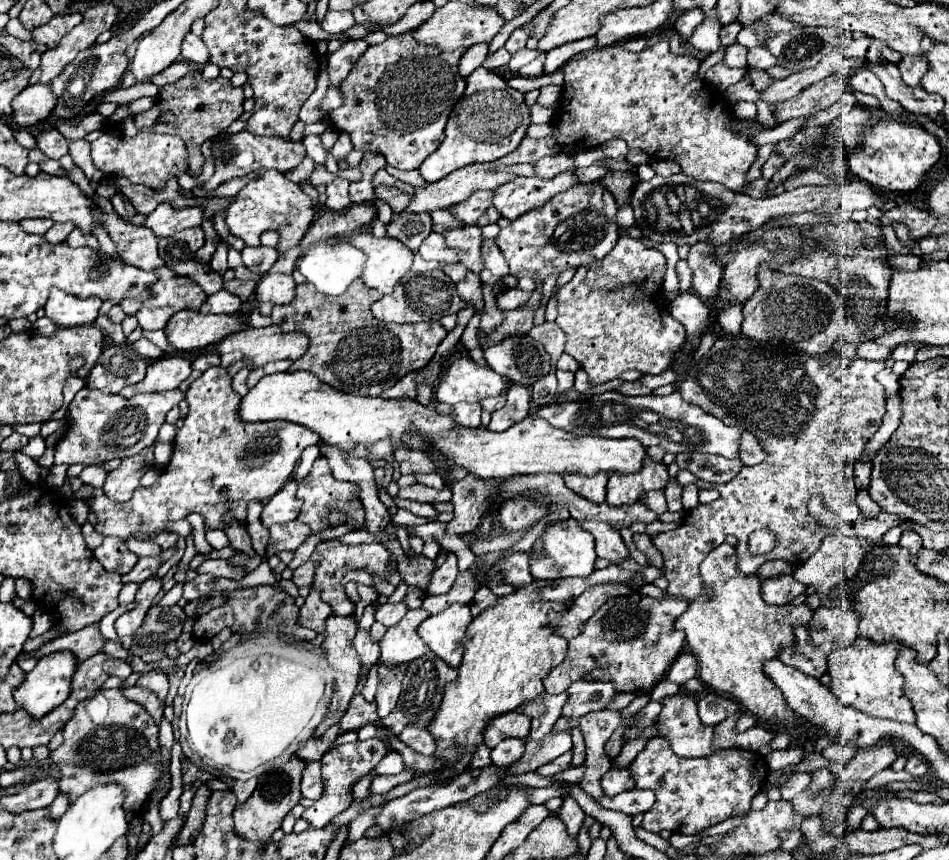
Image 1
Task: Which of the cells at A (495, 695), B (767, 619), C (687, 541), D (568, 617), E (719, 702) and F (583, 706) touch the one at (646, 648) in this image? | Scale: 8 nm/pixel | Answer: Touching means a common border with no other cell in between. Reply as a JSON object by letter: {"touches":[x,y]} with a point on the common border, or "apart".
{"A":{"touches":[554,666]},"B":{"touches":[677,629]},"C":{"touches":[678,596]},"D":{"touches":[596,611]},"E":"apart","F":{"touches":[595,680]}}

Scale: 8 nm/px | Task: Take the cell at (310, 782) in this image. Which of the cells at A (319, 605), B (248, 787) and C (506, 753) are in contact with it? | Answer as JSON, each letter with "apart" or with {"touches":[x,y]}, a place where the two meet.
{"A":"apart","B":"apart","C":"apart"}

